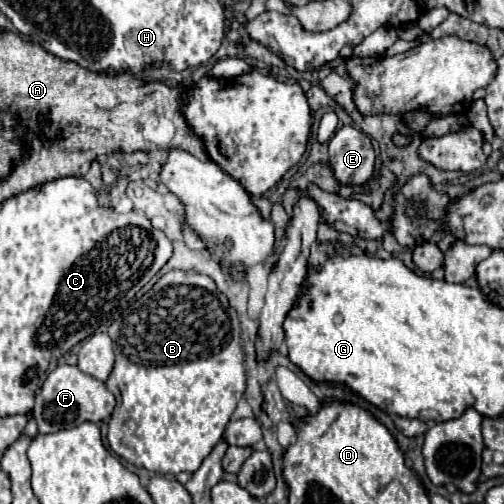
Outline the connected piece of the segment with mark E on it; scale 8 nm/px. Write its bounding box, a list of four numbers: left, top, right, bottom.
[328,125,374,187]

